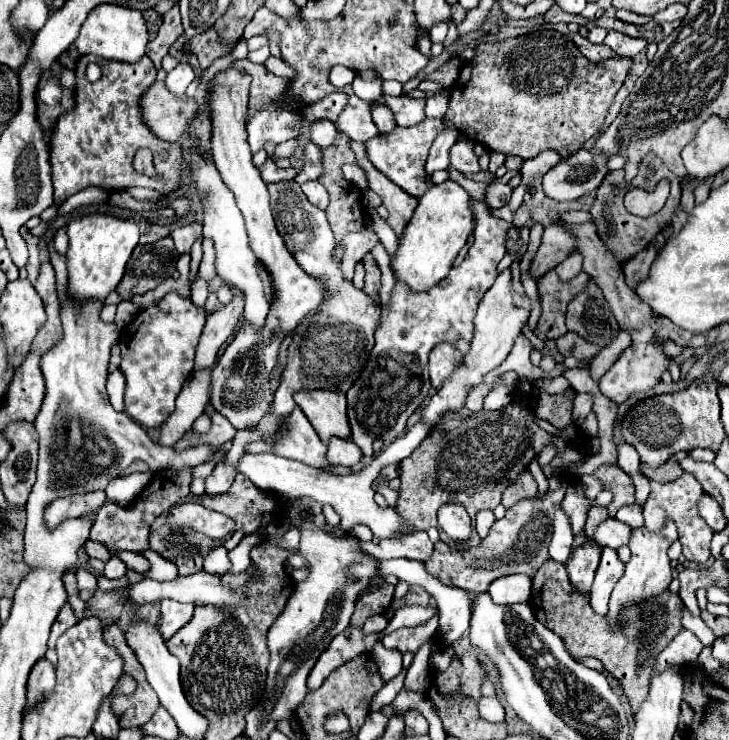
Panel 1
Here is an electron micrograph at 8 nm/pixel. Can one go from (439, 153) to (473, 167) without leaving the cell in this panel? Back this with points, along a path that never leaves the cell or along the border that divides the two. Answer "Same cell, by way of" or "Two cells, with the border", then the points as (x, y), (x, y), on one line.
Two cells, with the border (450, 166), (449, 149), (453, 146), (453, 143), (455, 143), (455, 141), (457, 141), (457, 139), (460, 137), (460, 134)

